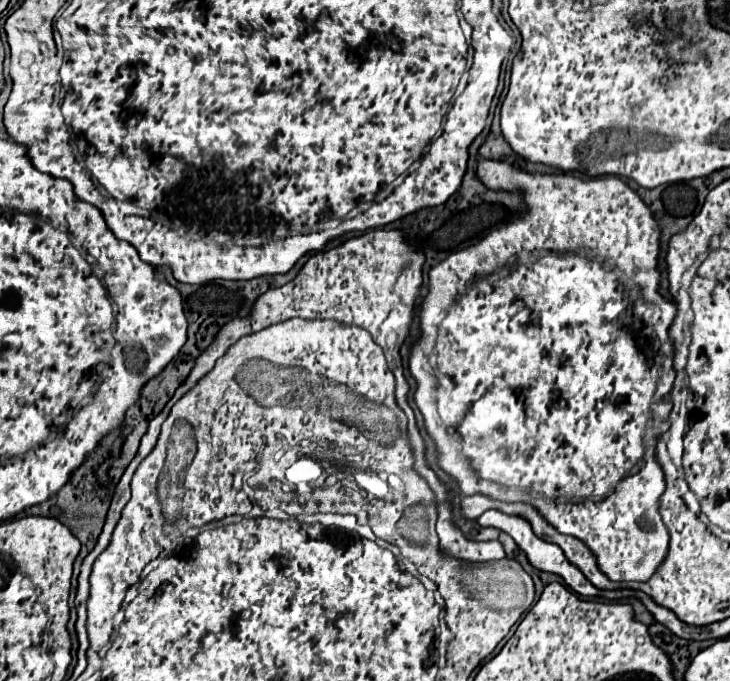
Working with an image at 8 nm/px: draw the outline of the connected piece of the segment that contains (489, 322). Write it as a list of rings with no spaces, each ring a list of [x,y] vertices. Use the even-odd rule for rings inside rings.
[[[484,160],[484,162],[480,162],[480,166],[478,166],[478,176],[480,176],[480,178],[482,178],[482,182],[484,182],[484,184],[486,184],[486,186],[488,186],[488,188],[494,188],[494,190],[520,190],[520,192],[524,192],[524,200],[526,200],[526,206],[528,206],[528,212],[526,212],[526,214],[522,214],[522,218],[516,218],[516,220],[512,220],[512,222],[510,222],[510,224],[506,224],[506,226],[502,226],[502,228],[500,228],[500,230],[496,230],[496,232],[492,232],[492,234],[488,234],[488,236],[486,236],[486,238],[484,238],[484,240],[480,240],[480,242],[478,242],[478,244],[474,244],[474,246],[470,246],[470,248],[466,248],[466,250],[460,250],[460,252],[456,252],[456,254],[450,254],[450,256],[448,256],[448,258],[446,258],[446,260],[444,260],[444,262],[440,262],[440,264],[438,264],[438,266],[436,266],[436,268],[432,268],[432,270],[430,270],[430,294],[428,294],[428,296],[426,296],[426,300],[424,300],[424,304],[422,304],[422,312],[420,312],[420,322],[422,322],[422,338],[420,338],[420,342],[416,342],[416,344],[414,344],[414,350],[412,350],[412,356],[410,356],[410,372],[412,372],[412,376],[414,376],[414,378],[416,378],[416,382],[418,382],[418,388],[416,388],[416,392],[414,392],[414,402],[416,402],[416,406],[418,406],[418,408],[420,408],[420,412],[422,412],[422,414],[424,414],[424,420],[426,420],[426,430],[428,430],[428,434],[430,434],[430,436],[432,436],[432,438],[434,438],[434,442],[436,442],[436,446],[438,446],[438,450],[440,450],[440,466],[442,466],[442,468],[444,468],[444,470],[446,470],[446,472],[448,472],[448,474],[452,474],[452,476],[454,476],[454,478],[456,478],[456,480],[458,480],[458,484],[460,484],[460,492],[462,492],[462,494],[464,494],[464,496],[470,496],[470,494],[476,494],[476,492],[484,492],[484,494],[490,494],[490,496],[494,496],[494,498],[500,498],[500,500],[506,500],[506,502],[518,502],[518,500],[522,500],[522,502],[532,502],[532,504],[534,504],[534,506],[536,506],[536,508],[538,508],[538,510],[540,510],[540,512],[542,512],[542,516],[544,516],[544,518],[546,518],[546,520],[548,520],[548,522],[550,522],[550,524],[552,524],[552,526],[556,526],[556,530],[560,530],[560,532],[562,532],[562,534],[570,534],[570,536],[576,536],[576,538],[580,538],[580,540],[584,540],[584,542],[586,542],[586,544],[588,544],[588,546],[590,546],[590,548],[592,548],[592,552],[594,552],[594,554],[596,554],[596,558],[598,558],[598,566],[600,566],[600,570],[602,570],[602,572],[604,572],[604,574],[606,574],[606,576],[608,576],[608,578],[610,578],[610,580],[638,580],[638,582],[644,582],[644,580],[648,580],[648,576],[652,576],[652,572],[654,572],[654,570],[656,570],[656,568],[658,568],[658,564],[660,564],[660,560],[664,560],[664,556],[666,556],[666,552],[668,552],[668,540],[670,540],[670,538],[668,538],[668,530],[666,530],[666,526],[664,526],[664,522],[662,522],[662,518],[660,518],[660,514],[658,514],[658,498],[660,498],[660,496],[662,496],[662,492],[664,492],[664,488],[666,488],[666,484],[664,484],[664,474],[662,474],[662,468],[660,468],[660,466],[658,466],[658,464],[656,464],[656,462],[654,462],[654,460],[652,460],[652,454],[654,454],[654,438],[655,438],[655,441],[657,441],[657,438],[658,438],[658,436],[660,436],[660,435],[662,435],[662,434],[664,434],[664,432],[666,432],[666,431],[667,431],[667,430],[668,430],[668,429],[669,429],[669,427],[670,427],[670,424],[669,424],[669,422],[668,422],[668,416],[669,416],[669,413],[670,413],[670,411],[671,411],[671,409],[672,409],[672,403],[671,403],[671,402],[670,402],[670,401],[669,401],[669,400],[663,400],[663,397],[664,397],[664,396],[665,396],[665,395],[666,395],[666,394],[668,394],[668,393],[669,393],[669,392],[670,392],[670,391],[671,391],[671,389],[672,389],[672,386],[673,386],[673,382],[674,382],[674,380],[675,380],[675,371],[674,371],[674,369],[673,369],[673,358],[674,358],[674,351],[673,351],[673,348],[672,348],[672,340],[671,340],[671,339],[670,339],[670,337],[669,337],[669,328],[670,328],[670,322],[672,322],[672,316],[674,316],[674,310],[676,310],[676,308],[674,308],[674,304],[672,304],[672,302],[668,302],[668,300],[664,300],[664,298],[662,298],[662,296],[660,296],[660,294],[658,294],[658,270],[656,270],[656,264],[658,264],[658,246],[660,246],[660,244],[658,244],[658,238],[660,238],[660,228],[658,228],[658,224],[656,224],[656,220],[654,220],[654,218],[652,218],[652,212],[650,212],[650,210],[648,210],[648,206],[646,206],[646,204],[644,204],[644,202],[642,202],[642,200],[640,200],[640,198],[638,198],[638,194],[634,194],[634,192],[632,192],[632,190],[630,190],[630,188],[628,188],[628,184],[626,184],[626,182],[624,182],[624,180],[620,180],[620,178],[618,178],[618,177],[617,177],[617,176],[612,176],[612,175],[609,175],[609,177],[605,177],[605,176],[602,176],[602,177],[601,177],[601,178],[600,178],[600,177],[597,177],[597,178],[591,178],[591,179],[590,179],[590,178],[585,178],[585,179],[582,179],[582,178],[580,178],[580,177],[574,177],[574,176],[572,176],[572,175],[568,175],[568,174],[566,174],[566,173],[557,173],[557,174],[554,174],[554,175],[553,175],[553,174],[551,174],[551,175],[548,175],[548,174],[526,174],[526,172],[520,172],[520,170],[516,170],[516,168],[512,168],[512,166],[510,166],[510,164],[506,164],[506,162],[494,162],[494,160]],[[646,238],[656,238],[656,244],[654,244],[654,242],[650,242],[650,244],[648,244],[648,242],[646,242]],[[648,305],[650,305],[650,306],[651,306],[651,307],[652,307],[652,309],[653,309],[653,316],[652,316],[652,319],[651,319],[651,324],[652,324],[652,326],[653,326],[653,328],[654,328],[654,330],[655,330],[655,332],[654,332],[654,330],[648,330],[648,328],[646,328],[646,326],[648,326],[648,322],[650,322],[650,314],[652,314],[652,312],[650,312],[650,308],[648,308]],[[428,354],[430,354],[430,364],[432,364],[432,368],[434,368],[434,370],[436,370],[436,378],[438,378],[438,412],[440,412],[440,416],[438,416],[438,412],[436,412],[436,400],[434,400],[434,374],[432,374],[432,368],[430,368],[430,364],[428,364]],[[648,408],[650,408],[650,414],[651,414],[651,419],[650,419],[650,420],[649,420],[649,421],[650,421],[650,422],[648,422],[648,424],[650,424],[650,426],[648,426],[648,428],[650,428],[650,430],[652,430],[652,432],[650,432],[650,434],[648,434],[648,432],[646,432],[646,435],[645,435],[645,436],[644,436],[644,424],[646,424],[646,420],[648,420]]]

